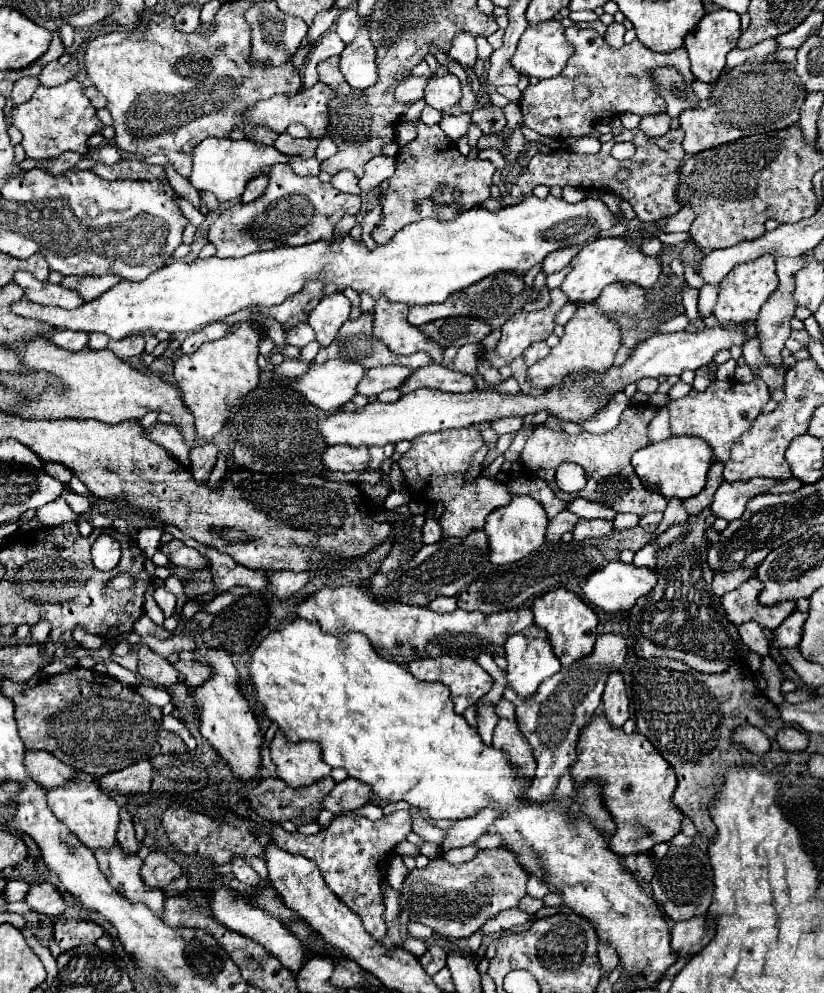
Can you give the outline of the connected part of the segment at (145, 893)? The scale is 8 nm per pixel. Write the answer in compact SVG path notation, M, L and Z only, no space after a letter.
M119 844L111 848L111 852L95 852L99 856L99 864L103 864L103 870L107 872L107 878L123 896L129 896L131 902L143 902L147 904L157 916L161 916L163 908L163 890L159 888L147 888L139 876L141 860L137 854L127 856Z

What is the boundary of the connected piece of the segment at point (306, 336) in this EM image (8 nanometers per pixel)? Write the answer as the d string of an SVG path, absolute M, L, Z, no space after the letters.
M299 324L297 328L293 328L291 332L287 332L287 344L291 346L297 346L297 348L303 348L305 344L313 342L315 340L315 332L309 324Z

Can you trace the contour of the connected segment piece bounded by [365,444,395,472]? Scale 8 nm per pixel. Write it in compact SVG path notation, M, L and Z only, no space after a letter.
M385 444L385 446L375 446L375 448L369 448L369 456L371 456L371 462L369 466L365 468L365 472L377 472L381 462L391 458L393 456L393 444Z

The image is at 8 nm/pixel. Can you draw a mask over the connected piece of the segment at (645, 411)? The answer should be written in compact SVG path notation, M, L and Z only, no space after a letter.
M631 404L621 414L619 426L603 434L583 432L577 436L571 436L567 432L551 432L545 426L537 426L521 452L521 462L535 476L543 476L551 484L551 490L557 488L555 470L559 464L563 462L579 464L585 470L587 486L575 494L565 494L559 490L559 494L567 502L575 498L585 498L589 502L599 502L607 508L613 508L615 512L633 512L637 516L645 516L649 512L663 512L667 506L667 498L645 490L639 476L635 476L635 470L631 466L631 456L649 444L647 426L653 420L655 412L657 408L651 404Z

